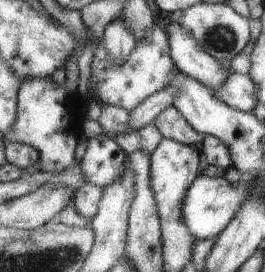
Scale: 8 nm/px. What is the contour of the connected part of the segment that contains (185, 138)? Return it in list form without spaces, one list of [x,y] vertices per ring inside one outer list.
[[[168,106],[155,119],[154,125],[164,138],[193,145],[202,151],[206,135],[196,131],[188,120],[174,107]]]

